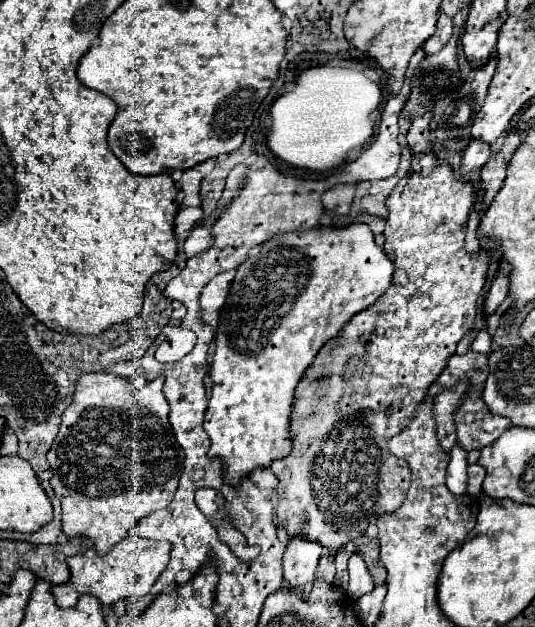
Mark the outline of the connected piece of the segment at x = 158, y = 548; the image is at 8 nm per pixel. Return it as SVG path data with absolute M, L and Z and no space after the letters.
M125 538L121 540L107 556L97 556L97 552L91 548L83 554L77 554L73 558L67 558L67 564L71 568L71 582L53 586L51 594L57 600L59 608L71 608L77 604L79 596L91 594L99 600L101 606L111 606L125 598L141 598L149 594L151 586L159 578L159 574L165 570L169 562L169 544L167 542L155 542L147 538Z

